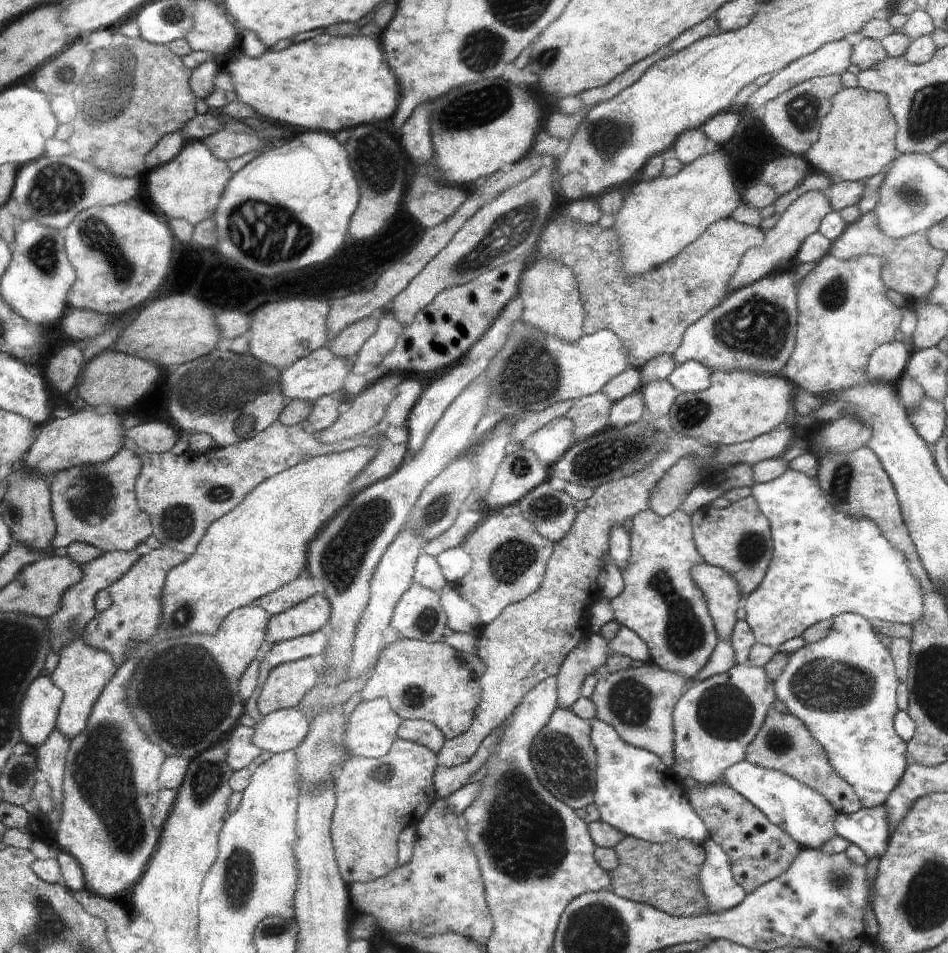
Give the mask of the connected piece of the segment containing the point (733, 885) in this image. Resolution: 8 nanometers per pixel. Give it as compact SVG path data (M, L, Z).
M712 838L705 839L702 848L706 850L706 862L699 879L709 901L710 913L736 908L748 898L748 893L733 876L730 856Z

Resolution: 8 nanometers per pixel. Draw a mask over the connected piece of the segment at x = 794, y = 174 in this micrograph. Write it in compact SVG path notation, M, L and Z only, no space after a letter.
M786 153L766 165L762 172L762 183L774 188L778 195L782 195L796 188L806 178L806 174L808 174L808 164L802 158Z

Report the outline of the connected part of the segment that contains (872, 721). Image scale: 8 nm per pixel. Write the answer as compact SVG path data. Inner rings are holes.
M846 613L832 619L832 630L826 638L808 643L793 652L788 666L774 681L776 702L797 716L813 736L824 746L833 768L861 798L863 808L876 808L885 803L908 770L908 744L896 732L897 691L900 678L889 648L880 641L872 622L859 614Z

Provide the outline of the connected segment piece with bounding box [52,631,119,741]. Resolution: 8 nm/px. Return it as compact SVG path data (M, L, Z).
M87 631L80 634L80 637L76 638L72 644L60 650L60 662L52 674L54 682L65 692L65 702L61 708L57 730L68 734L68 738L72 738L72 741L89 727L90 718L92 718L98 700L113 682L119 670L116 658L108 650L102 650L90 644L86 640L86 634L88 634Z

